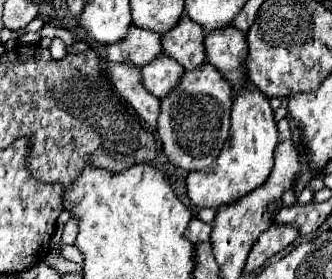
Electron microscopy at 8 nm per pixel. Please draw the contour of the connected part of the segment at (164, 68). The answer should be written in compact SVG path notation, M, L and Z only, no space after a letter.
M158 55L156 59L152 59L152 63L146 63L142 69L142 85L156 95L158 99L162 99L180 79L180 75L184 73L184 67L180 67L180 63L176 63L176 59L168 57L168 55Z

